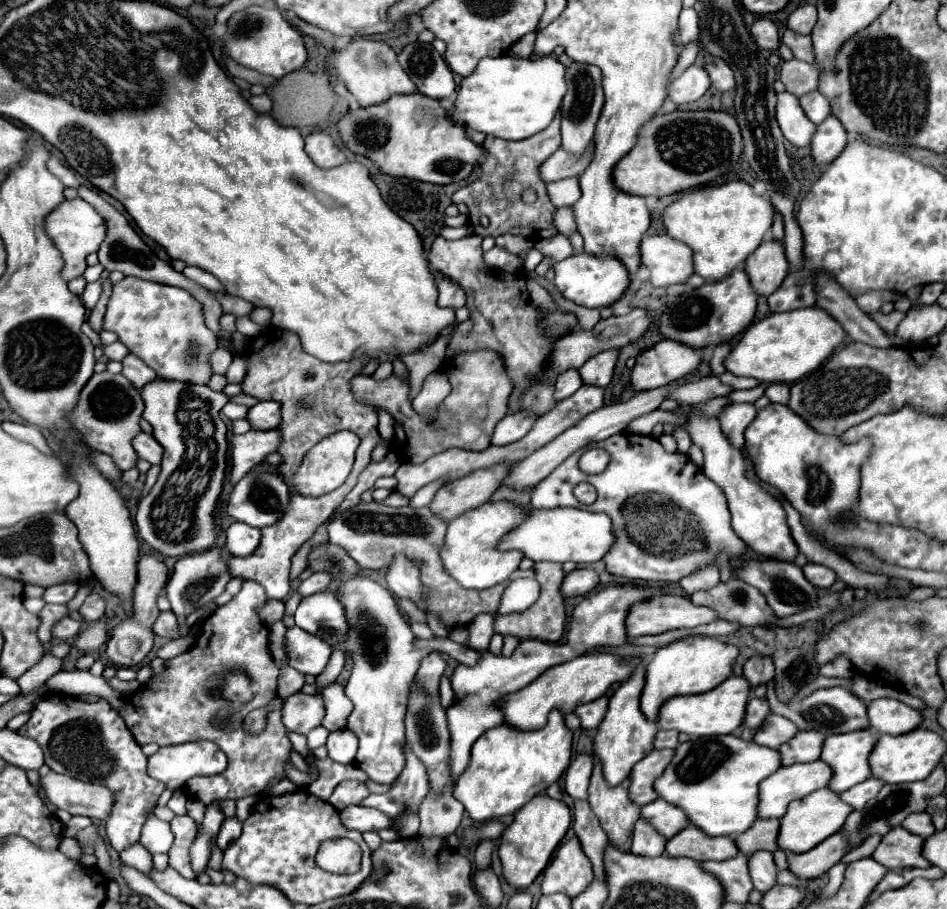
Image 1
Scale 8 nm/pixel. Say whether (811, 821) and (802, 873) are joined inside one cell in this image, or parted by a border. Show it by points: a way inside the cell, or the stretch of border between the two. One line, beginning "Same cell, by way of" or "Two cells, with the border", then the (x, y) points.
Two cells, with the border (786, 851), (799, 854), (808, 852), (816, 847), (816, 845), (822, 843), (822, 841), (828, 839), (828, 837), (840, 832)

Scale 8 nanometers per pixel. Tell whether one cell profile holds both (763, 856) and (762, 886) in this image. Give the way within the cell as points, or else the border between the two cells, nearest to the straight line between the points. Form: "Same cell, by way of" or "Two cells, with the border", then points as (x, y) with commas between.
Same cell, by way of (766, 886)

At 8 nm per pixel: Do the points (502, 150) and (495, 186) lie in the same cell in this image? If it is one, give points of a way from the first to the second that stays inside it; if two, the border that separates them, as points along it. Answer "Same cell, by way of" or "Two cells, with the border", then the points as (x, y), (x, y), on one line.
Same cell, by way of (508, 168)

